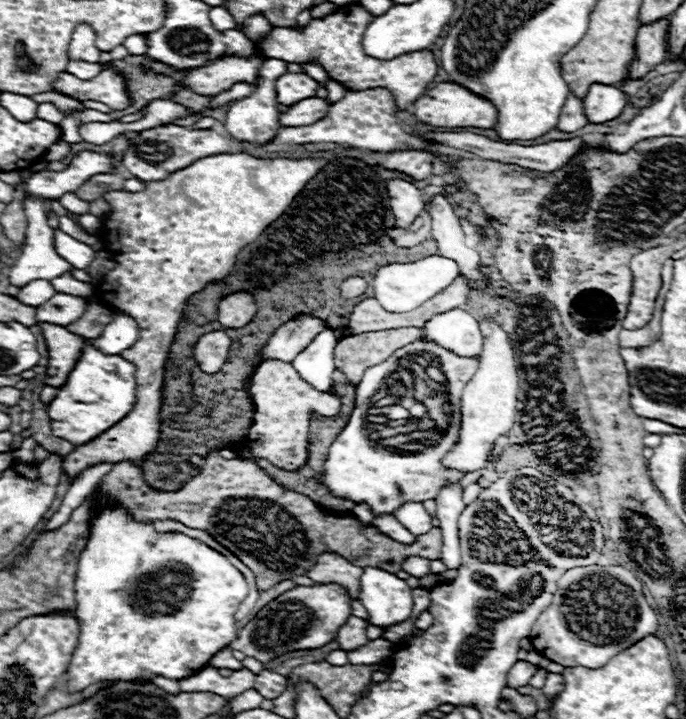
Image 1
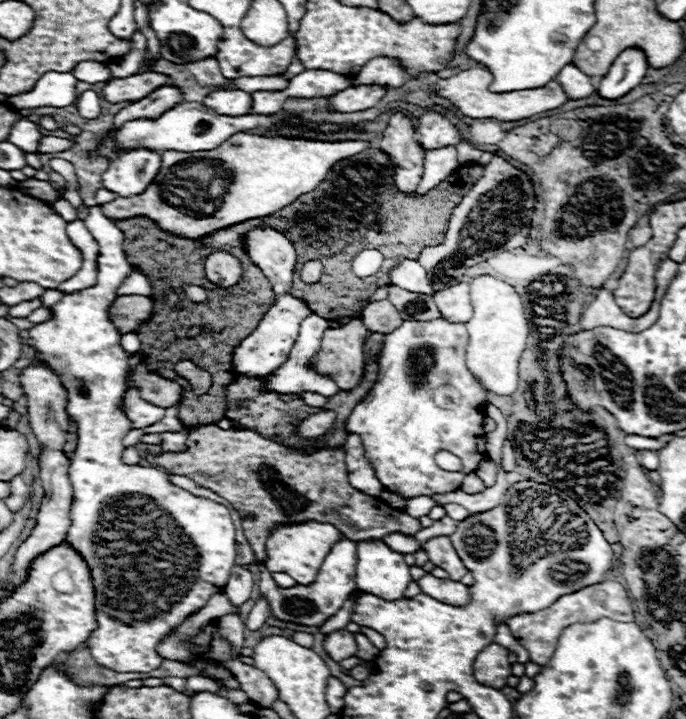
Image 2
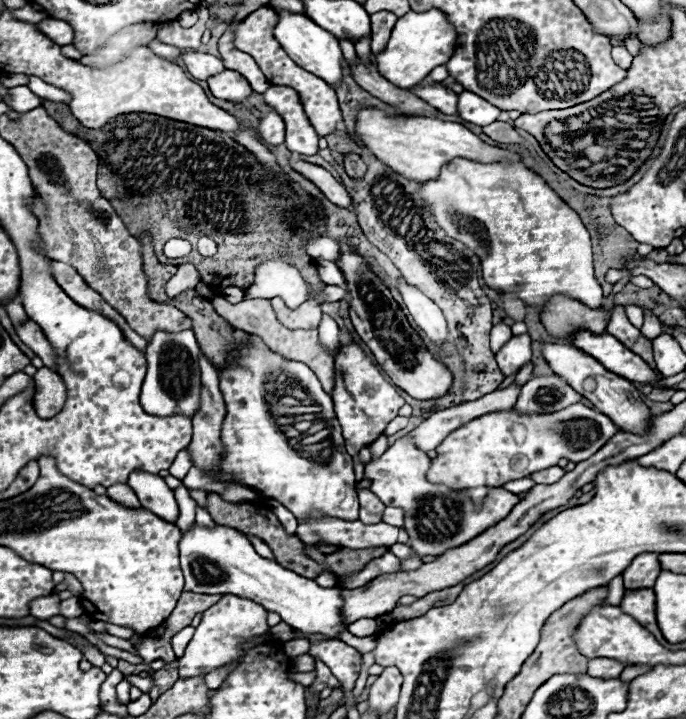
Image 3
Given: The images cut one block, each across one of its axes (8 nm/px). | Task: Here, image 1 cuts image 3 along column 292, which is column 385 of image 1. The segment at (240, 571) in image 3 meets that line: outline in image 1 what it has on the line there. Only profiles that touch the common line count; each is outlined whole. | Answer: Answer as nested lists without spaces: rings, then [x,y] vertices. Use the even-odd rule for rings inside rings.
[[[364,568],[358,600],[368,612],[368,622],[380,628],[406,622],[414,608],[406,580],[380,568]]]

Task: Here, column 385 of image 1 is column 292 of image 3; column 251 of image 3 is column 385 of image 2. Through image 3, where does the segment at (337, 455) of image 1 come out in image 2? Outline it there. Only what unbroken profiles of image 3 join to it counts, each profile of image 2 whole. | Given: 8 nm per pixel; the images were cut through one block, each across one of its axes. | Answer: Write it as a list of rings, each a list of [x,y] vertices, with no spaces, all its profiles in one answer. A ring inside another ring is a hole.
[[[442,316],[428,322],[404,320],[400,328],[386,334],[376,384],[346,422],[348,432],[360,434],[366,458],[372,462],[384,488],[404,494],[406,498],[454,492],[462,486],[464,476],[476,472],[478,462],[486,456],[484,430],[480,426],[486,416],[486,388],[466,368],[466,344],[466,326],[454,324]],[[418,350],[432,350],[434,358],[432,366],[420,376],[412,360]],[[440,450],[458,456],[462,460],[462,470],[440,470],[434,462]]]

